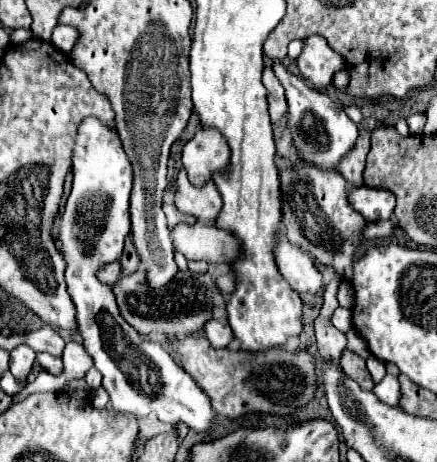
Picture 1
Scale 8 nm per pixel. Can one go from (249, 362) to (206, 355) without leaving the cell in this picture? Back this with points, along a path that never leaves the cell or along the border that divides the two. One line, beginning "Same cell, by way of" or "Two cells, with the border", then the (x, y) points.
Same cell, by way of (224, 369)

